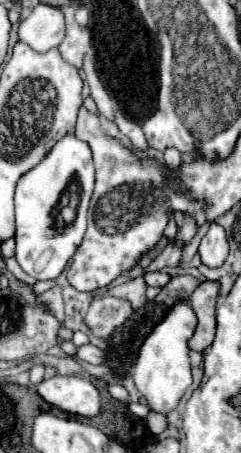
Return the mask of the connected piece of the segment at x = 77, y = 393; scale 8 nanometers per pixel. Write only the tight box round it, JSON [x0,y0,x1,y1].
[36,375,100,417]

